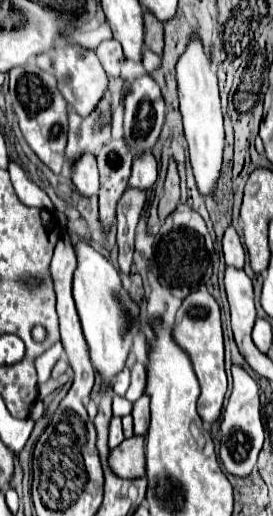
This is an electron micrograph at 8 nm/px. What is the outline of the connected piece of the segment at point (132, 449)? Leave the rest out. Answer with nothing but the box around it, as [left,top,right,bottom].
[109,436,145,478]

